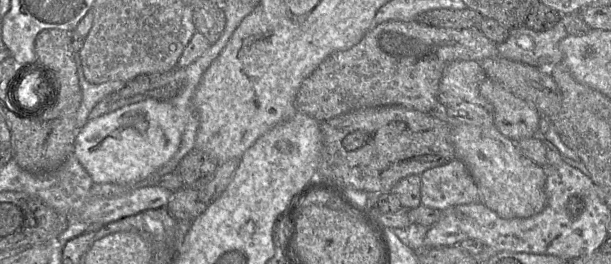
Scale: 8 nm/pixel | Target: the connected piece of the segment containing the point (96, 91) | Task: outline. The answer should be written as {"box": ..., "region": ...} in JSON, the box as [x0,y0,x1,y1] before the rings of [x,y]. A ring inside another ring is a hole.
{"box":[74,52,127,129],"region":[[[79,52],[74,53],[74,59],[77,66],[77,74],[82,90],[82,100],[77,111],[76,125],[81,129],[89,120],[89,114],[94,106],[105,96],[118,92],[126,85],[127,81],[107,81],[95,84],[87,81],[84,76],[82,62]]]}

